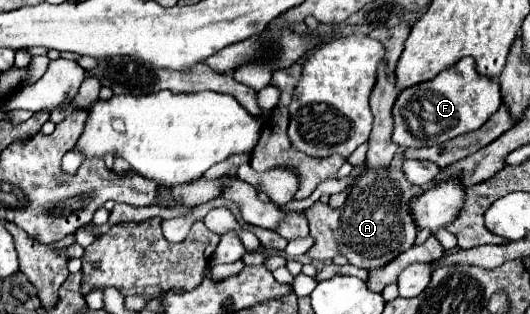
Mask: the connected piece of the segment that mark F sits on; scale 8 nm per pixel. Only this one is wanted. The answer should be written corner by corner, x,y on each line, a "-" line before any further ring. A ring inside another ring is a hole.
473,59
449,67
431,81
405,89
393,105
393,141
403,147
429,147
445,143
457,135
477,131
501,105
501,91
489,77
477,75

